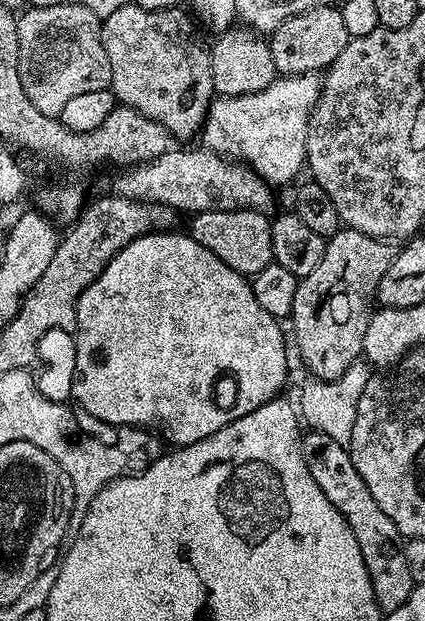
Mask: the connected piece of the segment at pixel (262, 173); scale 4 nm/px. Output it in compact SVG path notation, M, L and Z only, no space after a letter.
M322 73L279 75L268 87L264 87L264 91L256 91L252 95L215 96L210 102L210 109L206 112L206 121L200 130L200 138L202 137L203 141L201 144L209 152L218 154L219 157L225 157L253 169L271 187L288 184L306 165L306 140L310 116L318 101L318 96L322 93L323 80Z

